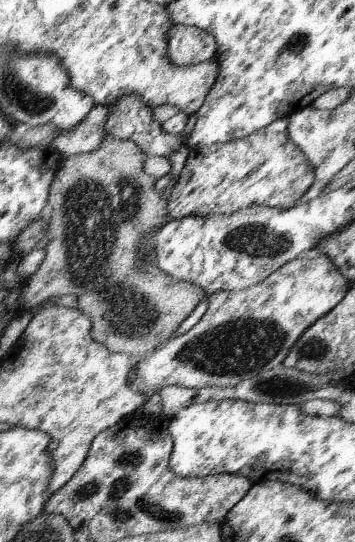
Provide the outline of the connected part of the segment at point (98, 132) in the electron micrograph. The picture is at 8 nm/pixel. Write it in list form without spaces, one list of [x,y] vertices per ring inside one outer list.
[[[93,104],[85,118],[74,129],[54,135],[49,147],[57,151],[61,158],[94,151],[107,135],[104,131],[107,113],[105,106]]]

